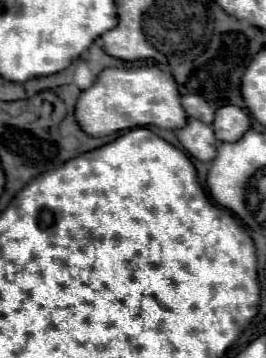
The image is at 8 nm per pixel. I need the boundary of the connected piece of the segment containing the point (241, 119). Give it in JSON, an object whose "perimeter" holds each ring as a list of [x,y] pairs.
{"perimeter":[[[222,106],[216,110],[212,128],[220,142],[236,142],[250,128],[250,118],[238,106]]]}

